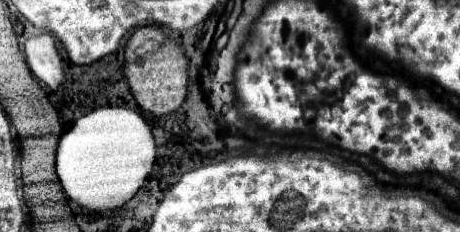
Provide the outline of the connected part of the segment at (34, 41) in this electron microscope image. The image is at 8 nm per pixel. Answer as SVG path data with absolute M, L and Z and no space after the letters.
M49 33L29 37L25 41L27 65L35 79L45 83L51 89L57 89L63 83L63 65L55 47L55 39Z

